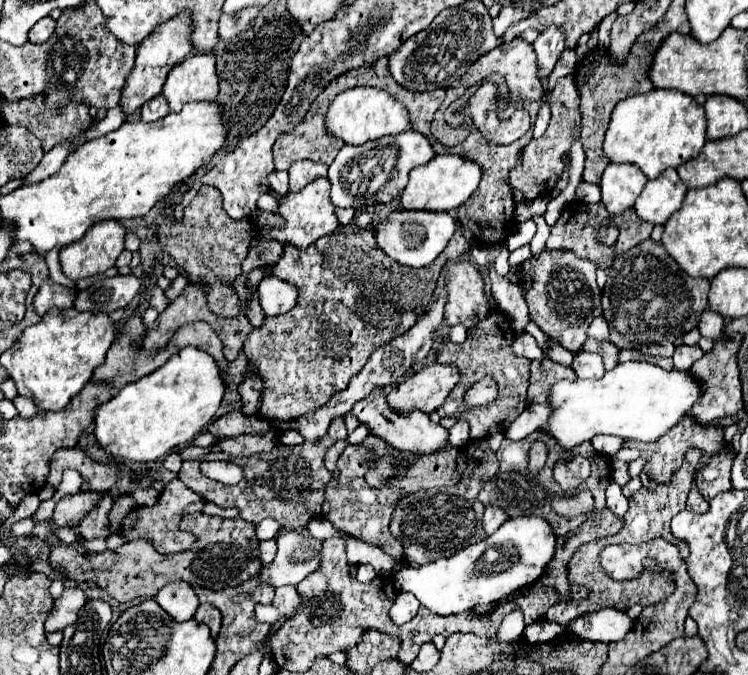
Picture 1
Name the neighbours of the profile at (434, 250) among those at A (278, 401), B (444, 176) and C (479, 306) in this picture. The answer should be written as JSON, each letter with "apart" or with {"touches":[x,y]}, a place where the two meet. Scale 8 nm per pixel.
{"A":{"touches":[407,265]},"B":{"touches":[424,210]},"C":"apart"}

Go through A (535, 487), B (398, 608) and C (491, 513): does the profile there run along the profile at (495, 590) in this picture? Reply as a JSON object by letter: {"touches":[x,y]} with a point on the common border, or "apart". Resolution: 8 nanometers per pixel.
{"A":{"touches":[541,518]},"B":{"touches":[411,594]},"C":{"touches":[498,528]}}

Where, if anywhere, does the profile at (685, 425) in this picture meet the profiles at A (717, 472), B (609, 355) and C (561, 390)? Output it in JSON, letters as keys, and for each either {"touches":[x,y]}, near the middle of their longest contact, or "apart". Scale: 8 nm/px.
{"A":{"touches":[713,454]},"B":"apart","C":{"touches":[664,432]}}

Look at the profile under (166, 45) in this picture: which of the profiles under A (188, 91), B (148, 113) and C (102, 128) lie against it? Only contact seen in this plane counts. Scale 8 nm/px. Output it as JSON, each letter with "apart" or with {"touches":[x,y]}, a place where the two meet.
{"A":{"touches":[171,69]},"B":{"touches":[150,100]},"C":{"touches":[123,110]}}

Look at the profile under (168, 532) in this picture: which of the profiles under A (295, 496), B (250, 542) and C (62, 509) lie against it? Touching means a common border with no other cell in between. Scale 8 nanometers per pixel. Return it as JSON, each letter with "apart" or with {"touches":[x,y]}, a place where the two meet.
{"A":{"touches":[190,487]},"B":{"touches":[168,553]},"C":"apart"}

